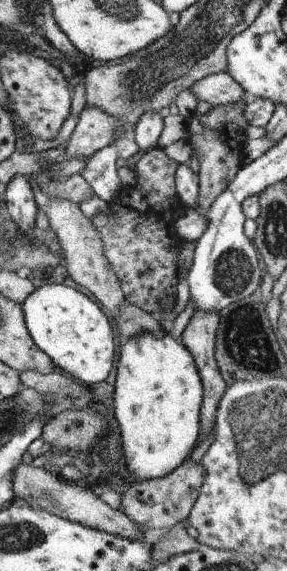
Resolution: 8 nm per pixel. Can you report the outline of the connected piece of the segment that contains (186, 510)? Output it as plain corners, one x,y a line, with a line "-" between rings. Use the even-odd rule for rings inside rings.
187,459
169,476
130,484
122,495
122,513
138,524
142,530
172,529
179,522
189,518
200,495
205,477
206,472
203,465

